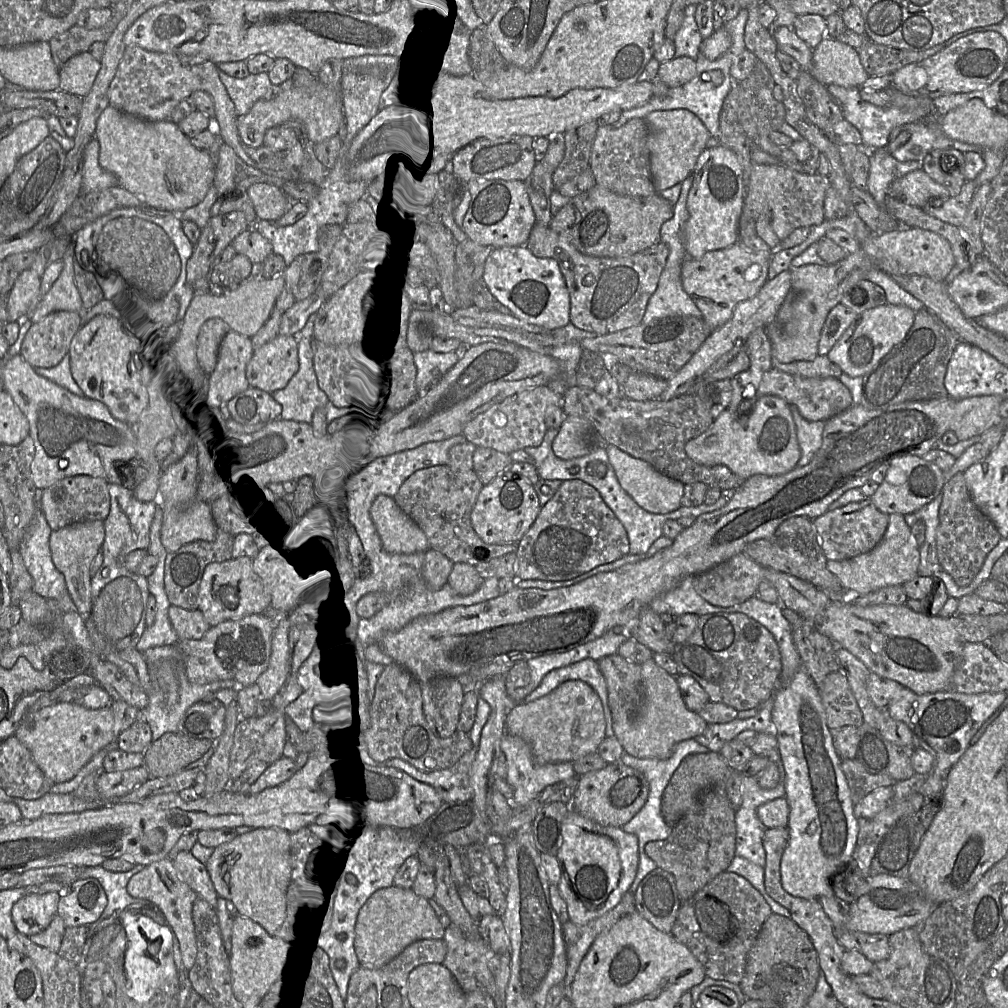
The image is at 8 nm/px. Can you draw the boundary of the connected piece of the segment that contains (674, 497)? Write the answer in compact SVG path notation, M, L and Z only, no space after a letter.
M605 445L605 449L618 483L638 506L653 514L665 514L681 507L683 483L661 474L646 461L634 458L613 445Z

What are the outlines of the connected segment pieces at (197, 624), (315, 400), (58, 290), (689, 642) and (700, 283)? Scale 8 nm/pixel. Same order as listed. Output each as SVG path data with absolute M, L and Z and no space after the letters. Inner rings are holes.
M171 605L168 617L179 640L198 640L211 628L200 610L190 611Z
M313 315L297 337L298 372L284 389L271 394L282 407L281 420L311 424L315 410L331 404L318 384L313 364L312 340Z
M74 240L65 251L63 269L50 290L43 295L29 320L39 322L48 314L56 311L73 311L82 313L82 301L74 281Z
M717 613L699 616L697 627L694 632L682 643L674 645L671 658L677 665L680 675L688 675L694 678L709 696L710 702L723 703L737 711L757 708L772 698L774 692L780 684L780 674L782 670L781 653L774 636L763 625L742 613Z
M735 243L725 249L707 252L699 259L686 258L681 266L684 291L702 313L702 319L716 329L728 321L734 309L755 296L768 281L772 252L751 252Z

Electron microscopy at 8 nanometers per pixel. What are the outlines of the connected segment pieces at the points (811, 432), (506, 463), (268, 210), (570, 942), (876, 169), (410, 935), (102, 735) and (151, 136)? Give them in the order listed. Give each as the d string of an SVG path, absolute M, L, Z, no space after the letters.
M789 404L789 408L795 422L797 440L801 451L801 457L796 467L801 468L812 460L821 447L825 421L808 421L800 414L795 405Z
M476 447L472 460L473 470L483 486L504 470L509 469L512 464L508 454L485 447Z
M256 183L248 189L257 220L278 221L291 207L292 201L277 186Z
M628 891L621 901L603 916L585 925L577 925L571 921L562 924L567 958L567 970L563 984L568 987L568 991L582 960L596 938L610 930L621 918L633 911L637 911L635 894Z
M866 149L869 151L868 192L876 203L885 209L885 200L889 195L891 183L907 173L922 169L922 162L900 162L884 149Z
M388 886L375 891L360 908L355 924L354 949L360 966L375 969L390 962L412 943L427 939L442 939L443 934L444 928L428 900L418 897L412 890Z
M57 703L26 713L13 736L29 749L34 762L54 784L72 779L99 750L118 738L109 707L89 709L75 703Z
M107 106L95 129L99 141L99 163L114 174L118 186L140 198L146 205L179 214L199 204L216 175L216 160L206 150L194 147L178 127L167 120L149 121Z

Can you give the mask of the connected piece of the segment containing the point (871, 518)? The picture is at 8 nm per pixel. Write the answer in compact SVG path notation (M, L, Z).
M870 498L828 510L813 520L821 549L827 560L846 560L874 549L888 527L889 515L878 510Z

